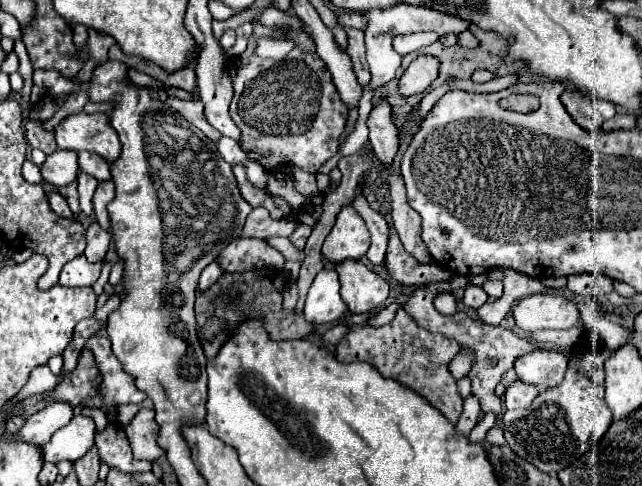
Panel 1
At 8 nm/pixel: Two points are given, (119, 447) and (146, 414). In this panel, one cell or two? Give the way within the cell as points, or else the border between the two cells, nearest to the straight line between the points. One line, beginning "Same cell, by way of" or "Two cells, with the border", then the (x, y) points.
Two cells, with the border (125, 426), (125, 432), (128, 441), (130, 442), (130, 447), (132, 448), (135, 460), (146, 460), (151, 462)

